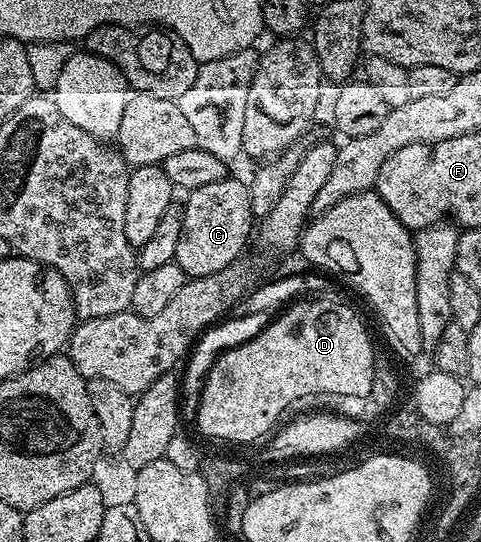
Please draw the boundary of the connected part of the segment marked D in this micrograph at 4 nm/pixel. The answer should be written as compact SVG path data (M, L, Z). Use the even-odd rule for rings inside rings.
M304 297L285 306L256 337L218 356L205 379L194 420L195 426L200 426L202 436L209 440L213 435L250 439L260 435L260 432L272 431L281 422L279 414L285 404L305 392L337 391L360 395L361 392L369 391L371 368L376 364L372 355L374 339L368 336L368 331L354 308L324 298L326 297Z

